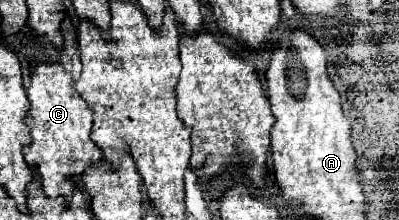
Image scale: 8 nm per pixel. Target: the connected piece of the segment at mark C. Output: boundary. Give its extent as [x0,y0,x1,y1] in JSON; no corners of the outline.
[24,16,102,202]

